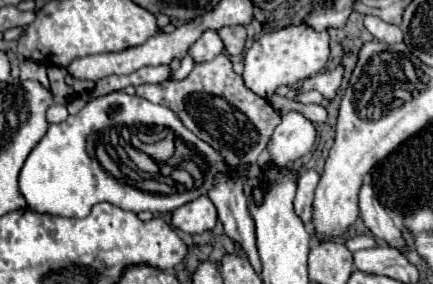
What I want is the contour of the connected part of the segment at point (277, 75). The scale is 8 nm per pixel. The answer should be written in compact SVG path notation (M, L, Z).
M304 24L264 32L246 52L242 80L250 92L270 100L278 86L292 86L318 74L328 60L328 32L316 32Z

